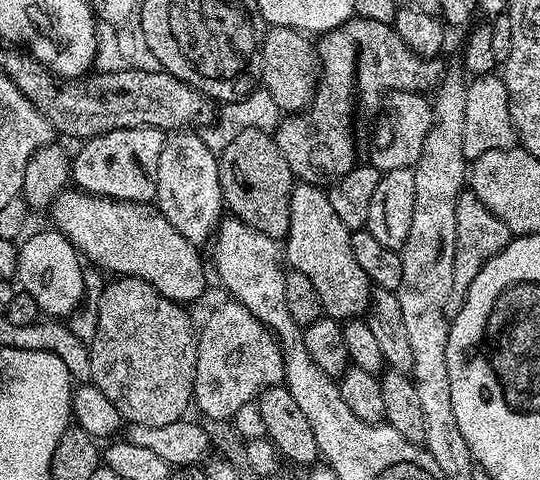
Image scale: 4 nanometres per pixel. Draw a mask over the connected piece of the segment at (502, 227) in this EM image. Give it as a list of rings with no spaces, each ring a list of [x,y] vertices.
[[[471,192],[461,193],[455,204],[455,272],[451,272],[451,296],[447,296],[445,305],[445,315],[449,319],[453,319],[459,308],[463,308],[471,284],[475,276],[479,276],[487,260],[503,252],[503,248],[507,248],[514,237],[507,224],[503,224],[503,220],[499,220],[499,216],[495,216],[495,212],[491,212],[491,208],[483,204],[483,200],[479,200]]]

